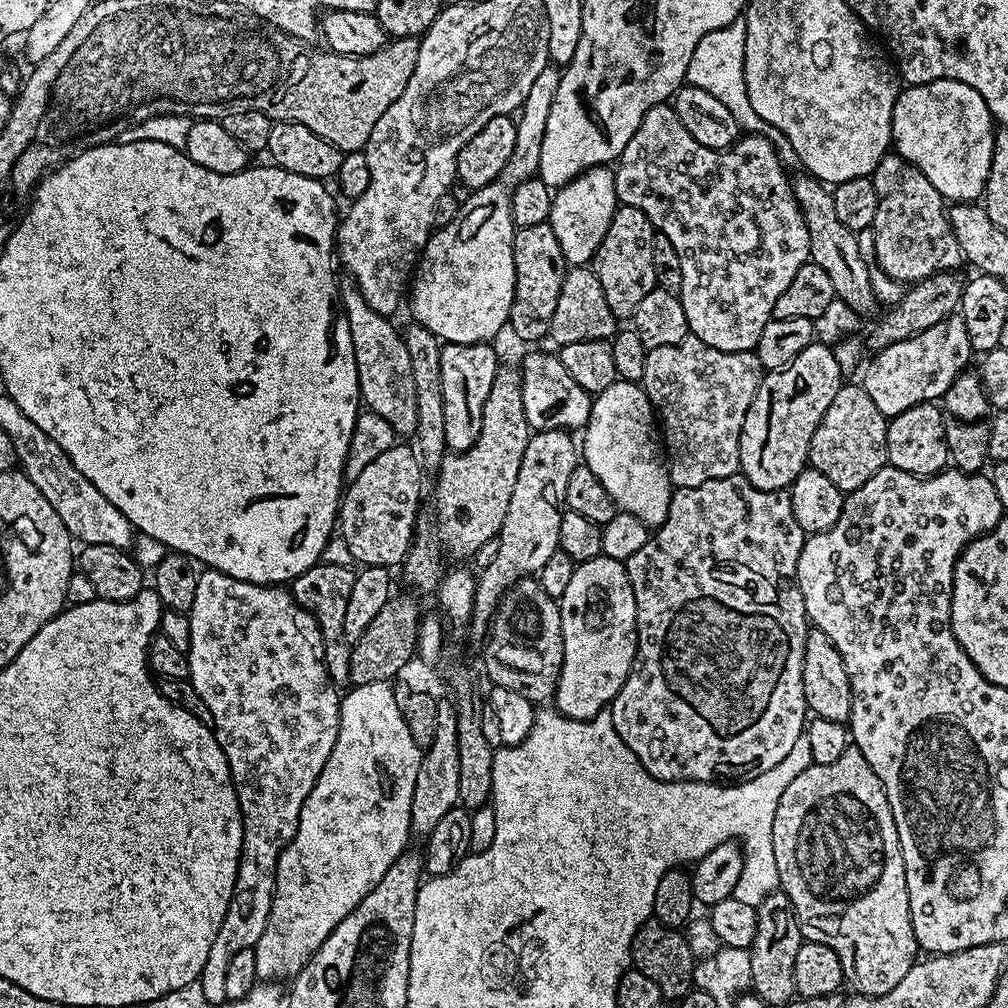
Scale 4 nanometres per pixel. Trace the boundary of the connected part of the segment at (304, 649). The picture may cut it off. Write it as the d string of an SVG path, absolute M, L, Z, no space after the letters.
M205 567L198 575L198 587L194 590L194 606L186 615L190 622L190 646L187 650L190 674L187 680L192 683L194 690L198 690L202 702L206 702L206 706L210 706L211 727L216 733L218 746L222 746L222 750L226 754L226 762L230 766L232 784L238 794L240 813L244 823L244 845L240 851L234 894L230 898L226 918L222 918L222 926L218 926L218 938L214 938L214 942L210 946L210 958L206 958L206 966L202 966L198 981L202 986L202 994L206 994L206 998L210 1002L220 1006L226 1000L226 966L230 966L230 958L234 958L234 954L239 954L241 950L255 948L258 938L262 938L262 930L266 930L266 918L270 918L272 895L276 889L276 863L284 847L294 838L294 834L298 830L304 799L310 794L310 790L314 790L314 786L318 782L318 774L322 774L322 766L326 766L326 758L330 758L330 750L334 750L334 742L338 738L338 726L340 725L342 696L336 685L332 683L332 679L328 677L328 671L324 665L324 643L318 622L305 608L298 606L298 602L287 587L242 582L238 578L230 578L230 574L222 574L217 568Z

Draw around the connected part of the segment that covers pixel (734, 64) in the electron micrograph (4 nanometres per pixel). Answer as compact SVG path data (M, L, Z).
M743 18L730 22L730 26L722 26L702 42L698 42L698 50L694 50L694 55L688 67L687 83L698 86L698 90L710 90L730 114L738 122L738 126L745 133L760 134L765 131L766 125L758 114L754 114L754 106L750 106L750 94L746 94L746 78L744 77L744 47L746 46L746 22Z

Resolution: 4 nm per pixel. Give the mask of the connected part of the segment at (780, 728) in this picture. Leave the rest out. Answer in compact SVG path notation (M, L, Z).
M737 474L702 482L702 486L676 488L670 498L668 517L649 535L642 550L630 554L626 567L636 603L636 657L622 690L612 699L610 711L614 730L618 730L622 742L630 746L638 762L642 762L654 778L712 782L717 778L766 774L766 770L774 770L774 766L794 750L794 742L805 735L809 710L802 690L802 658L810 621L796 581L798 554L802 554L805 539L806 533L798 526L798 518L794 518L792 497L787 491L758 490L758 486L751 484L744 475Z

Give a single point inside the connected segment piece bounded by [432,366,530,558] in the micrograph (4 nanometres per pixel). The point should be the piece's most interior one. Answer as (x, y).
(471, 498)

